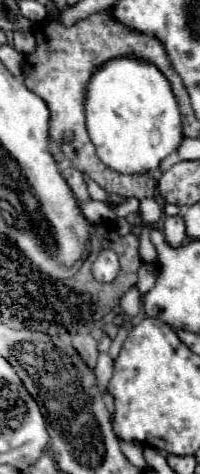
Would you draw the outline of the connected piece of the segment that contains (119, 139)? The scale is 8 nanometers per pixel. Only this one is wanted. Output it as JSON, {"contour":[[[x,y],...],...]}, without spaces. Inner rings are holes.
{"contour":[[[130,57],[112,59],[92,75],[86,95],[86,129],[96,147],[96,155],[100,157],[100,161],[112,171],[128,173],[128,175],[148,173],[152,169],[158,169],[160,161],[166,159],[170,153],[174,153],[184,139],[180,127],[180,109],[176,97],[172,95],[170,83],[152,63]]]}

